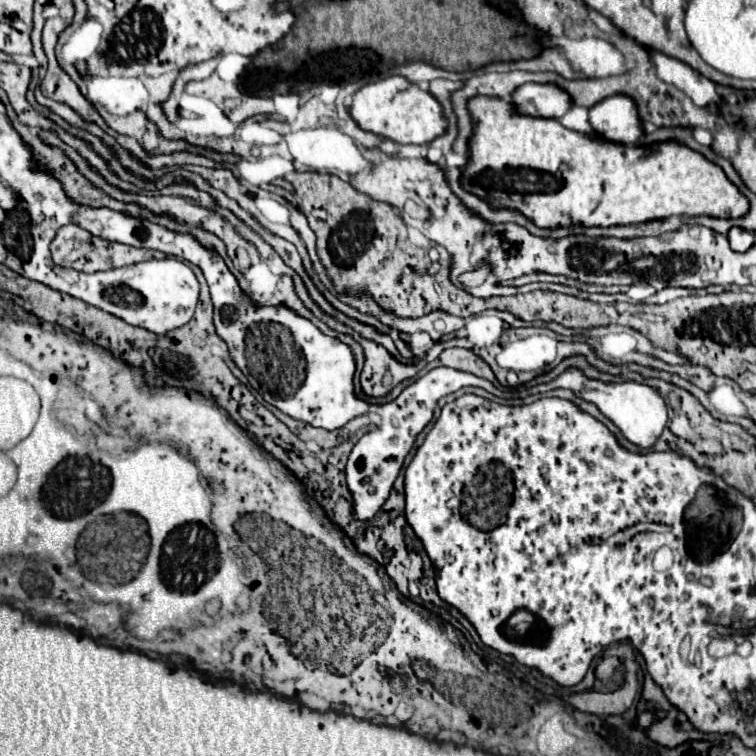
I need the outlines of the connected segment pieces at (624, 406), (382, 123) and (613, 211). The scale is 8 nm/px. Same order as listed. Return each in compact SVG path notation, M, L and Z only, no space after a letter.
M566 370L564 374L560 374L556 380L548 382L548 384L540 384L535 387L525 388L523 396L545 393L554 388L566 388L572 390L578 398L592 402L622 434L628 442L648 450L656 444L656 440L660 438L662 430L666 428L668 422L668 414L666 414L666 404L662 400L662 396L658 394L658 390L642 386L642 384L634 384L634 382L622 382L622 384L602 384L602 382L594 382L584 378L578 370Z
M388 76L378 82L370 82L362 86L354 94L348 112L362 130L374 132L376 136L392 140L400 146L428 144L440 134L444 134L446 130L446 118L442 116L442 108L438 100L402 76Z
M522 84L512 92L512 104L522 116L512 114L512 106L500 98L474 96L466 108L472 118L472 136L468 138L468 164L460 168L460 182L464 190L486 200L490 208L518 210L538 228L554 230L556 226L626 226L646 220L668 218L676 214L712 216L712 218L740 218L748 212L748 200L724 176L722 168L708 162L702 154L678 144L664 142L648 148L620 146L614 142L596 142L590 136L564 128L558 120L572 102L564 90L548 84Z

